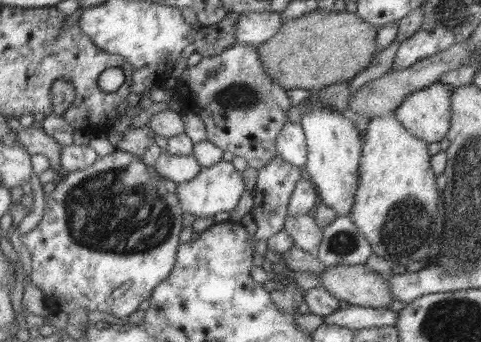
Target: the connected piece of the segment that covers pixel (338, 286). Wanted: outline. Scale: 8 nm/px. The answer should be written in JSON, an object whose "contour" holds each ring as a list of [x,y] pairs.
{"contour":[[[364,263],[329,266],[317,276],[324,290],[352,306],[380,308],[393,300],[384,275]]]}

